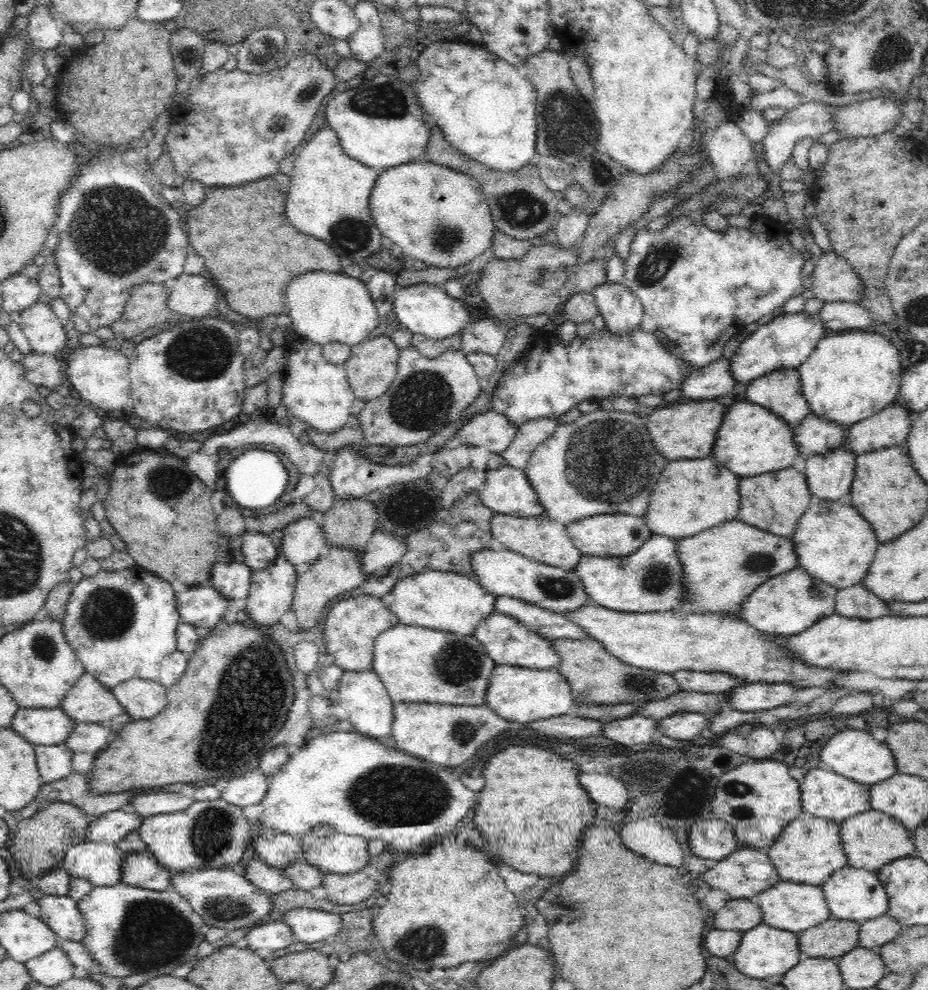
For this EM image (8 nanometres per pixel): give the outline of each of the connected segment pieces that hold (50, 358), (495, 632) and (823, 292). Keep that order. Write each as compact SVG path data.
M27 352L19 362L25 370L25 377L35 385L47 386L54 390L56 385L66 383L66 376L60 370L60 362L55 355Z
M494 611L490 616L484 617L474 629L473 637L479 640L487 650L488 657L496 665L509 665L516 667L556 670L560 666L560 657L554 650L551 639L544 638L531 630L512 616L506 616Z
M834 252L824 253L815 261L815 269L811 273L814 298L826 302L860 303L864 288L848 261Z

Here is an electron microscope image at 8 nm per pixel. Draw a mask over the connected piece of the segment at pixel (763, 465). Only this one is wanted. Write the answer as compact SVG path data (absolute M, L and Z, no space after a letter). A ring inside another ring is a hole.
M748 400L740 401L731 405L724 413L719 431L716 433L716 440L711 452L712 458L720 465L729 468L738 477L748 477L774 472L783 468L800 465L799 450L794 442L793 426L772 414L767 408L754 404Z

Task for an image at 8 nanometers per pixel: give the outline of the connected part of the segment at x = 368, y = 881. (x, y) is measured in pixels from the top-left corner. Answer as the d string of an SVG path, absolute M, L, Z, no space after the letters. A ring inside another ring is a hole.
M359 870L355 873L341 875L326 873L321 882L321 893L338 904L356 904L367 900L374 890L379 890L382 880L373 880Z

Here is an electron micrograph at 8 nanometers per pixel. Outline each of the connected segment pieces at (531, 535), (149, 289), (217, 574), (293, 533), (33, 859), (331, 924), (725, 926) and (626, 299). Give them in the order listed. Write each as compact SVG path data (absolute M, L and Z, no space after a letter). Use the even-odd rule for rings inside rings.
M495 513L491 520L493 538L504 544L504 548L521 554L536 562L549 564L572 571L582 558L583 552L578 550L570 537L566 527L561 523L550 520L546 514L531 517L515 517L509 514Z
M144 283L131 290L123 316L109 330L116 338L132 338L149 328L160 326L176 318L167 305L170 289L163 284Z
M216 562L211 570L210 584L222 596L246 599L251 585L253 570L243 562Z
M315 516L301 517L288 523L283 531L279 551L294 565L297 575L327 550L326 536Z
M50 802L17 824L16 834L10 838L7 849L20 873L28 880L34 880L59 867L68 848L84 841L88 828L88 816L80 808L64 802Z
M294 908L283 914L283 922L294 933L296 942L320 942L335 935L342 928L340 914L308 910L308 908Z
M732 899L714 916L714 926L720 930L744 932L762 923L760 908L750 900Z
M622 283L597 286L593 295L606 327L612 333L623 335L638 329L645 311L640 299Z

